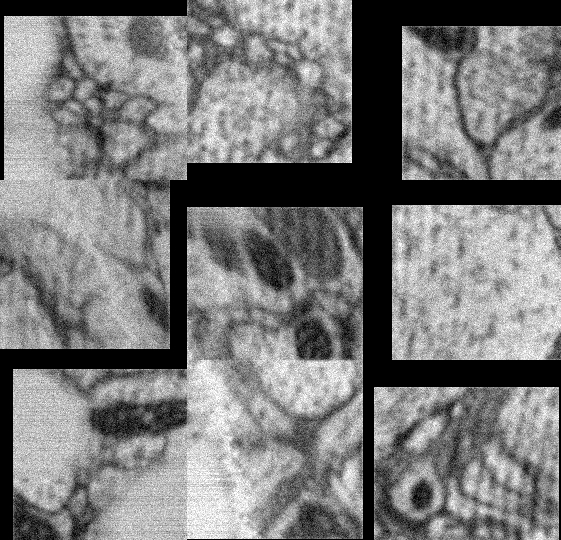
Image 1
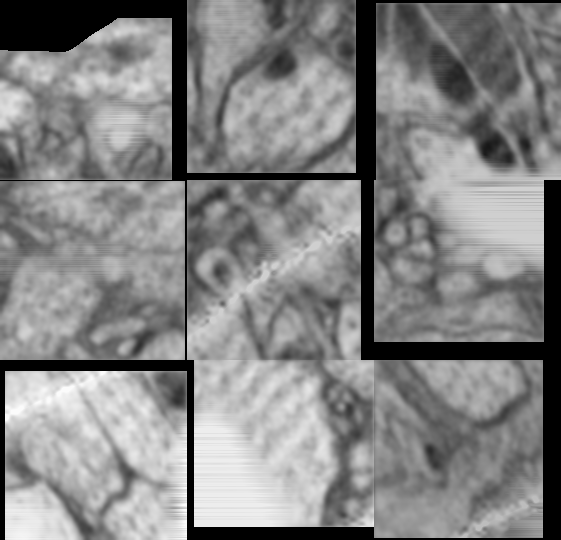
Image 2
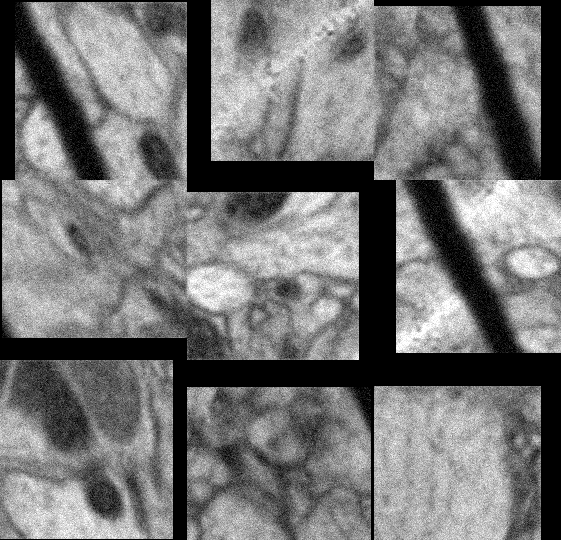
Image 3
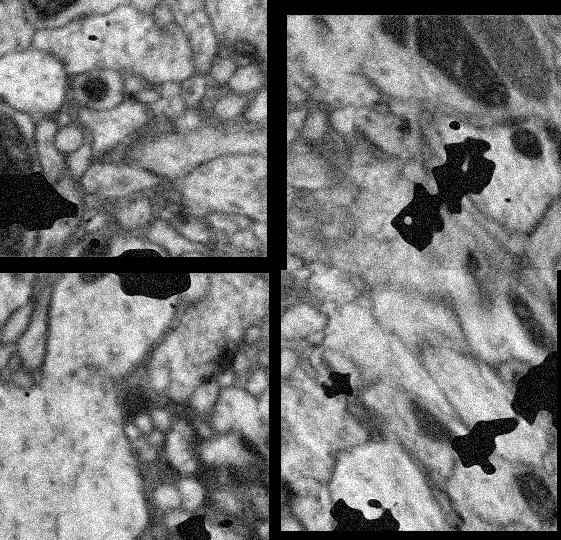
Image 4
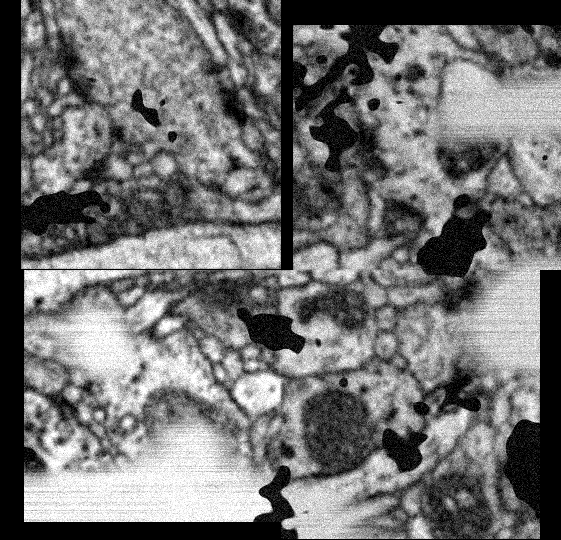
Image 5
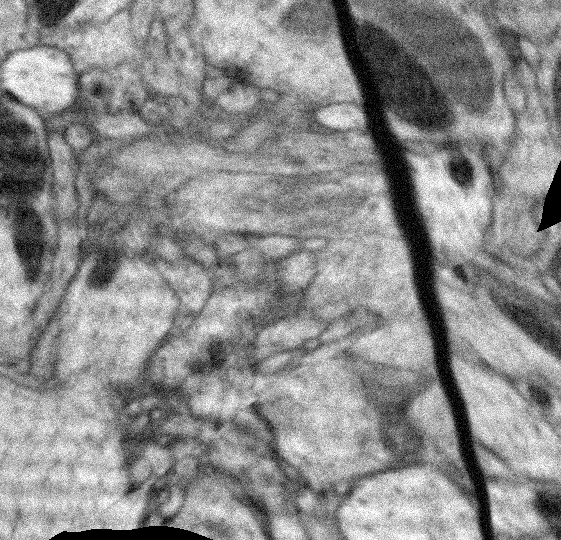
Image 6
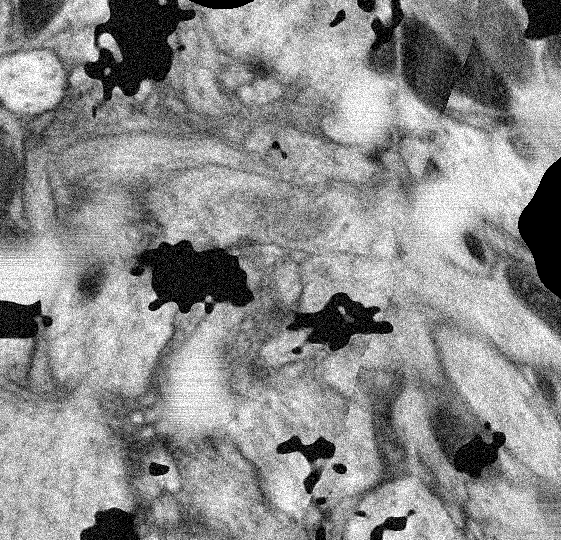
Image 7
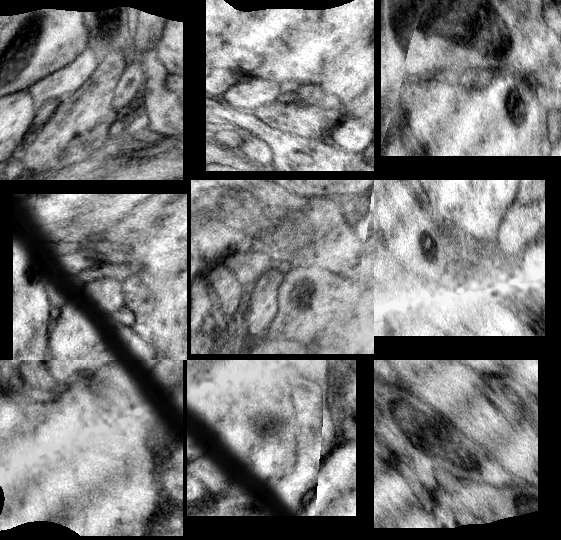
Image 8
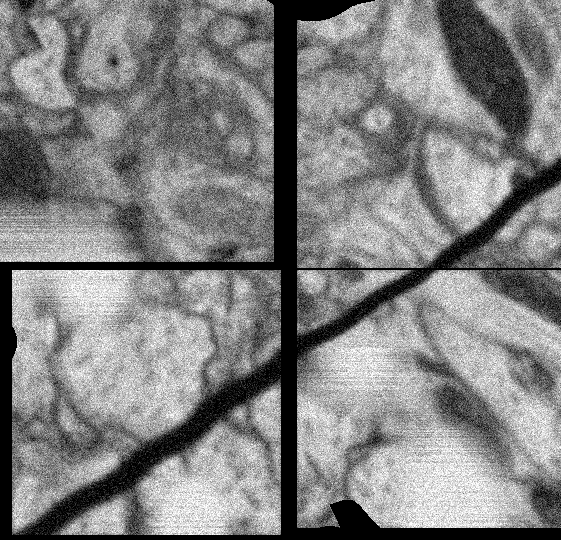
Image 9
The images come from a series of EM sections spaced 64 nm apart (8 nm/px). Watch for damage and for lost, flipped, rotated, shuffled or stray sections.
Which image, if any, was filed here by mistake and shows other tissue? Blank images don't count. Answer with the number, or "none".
5

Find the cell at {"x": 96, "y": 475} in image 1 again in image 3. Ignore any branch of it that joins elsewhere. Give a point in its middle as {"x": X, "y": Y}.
{"x": 322, "y": 314}

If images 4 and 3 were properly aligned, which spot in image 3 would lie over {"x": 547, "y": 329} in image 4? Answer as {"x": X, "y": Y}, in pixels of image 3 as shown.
{"x": 179, "y": 305}

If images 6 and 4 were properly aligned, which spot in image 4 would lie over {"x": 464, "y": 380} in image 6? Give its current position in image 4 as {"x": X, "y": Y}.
{"x": 453, "y": 368}

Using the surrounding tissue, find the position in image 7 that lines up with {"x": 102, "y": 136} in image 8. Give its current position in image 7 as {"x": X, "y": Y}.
{"x": 141, "y": 102}

